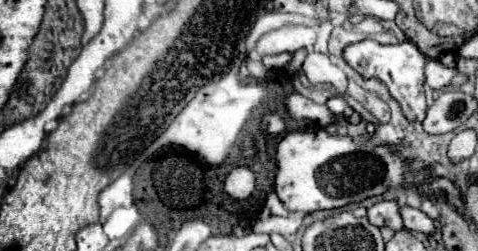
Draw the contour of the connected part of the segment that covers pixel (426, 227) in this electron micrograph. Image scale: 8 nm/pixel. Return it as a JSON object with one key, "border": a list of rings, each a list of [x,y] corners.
{"border":[[[401,207],[401,217],[403,217],[403,225],[409,231],[419,231],[425,235],[431,235],[435,231],[433,221],[419,209],[413,207]]]}

